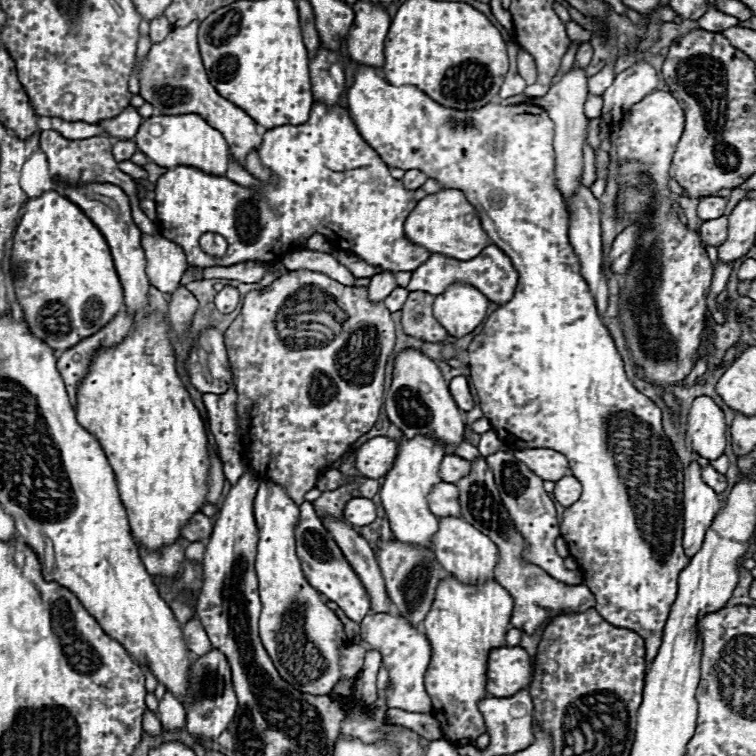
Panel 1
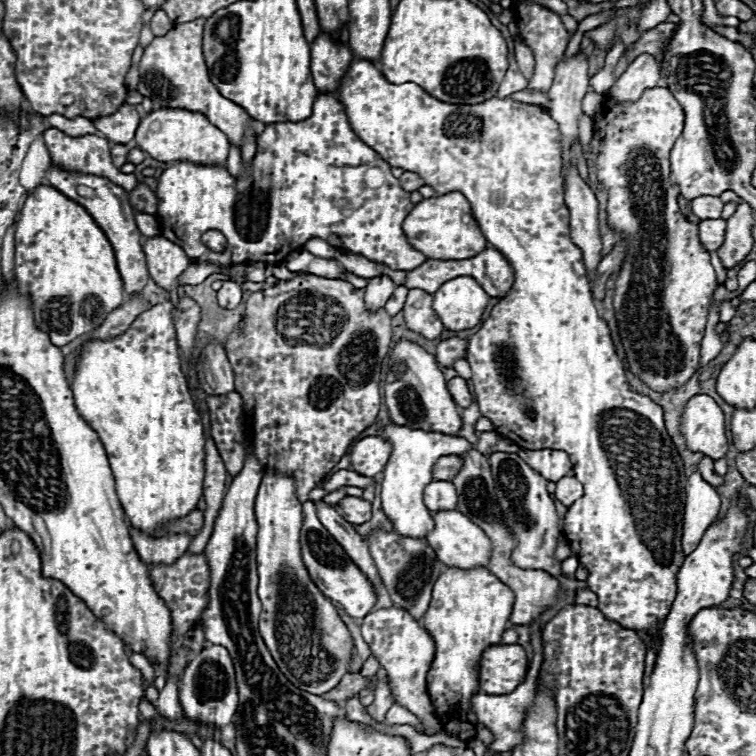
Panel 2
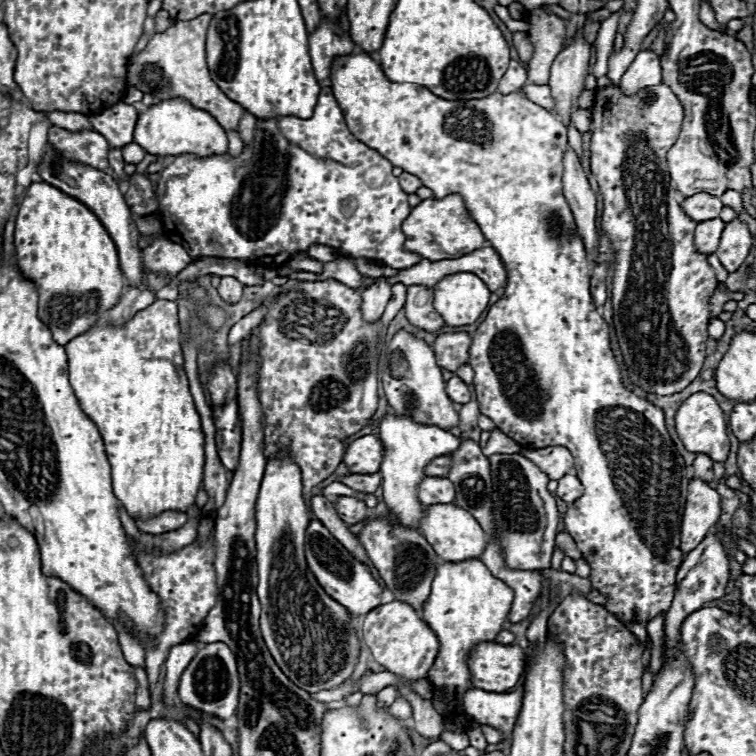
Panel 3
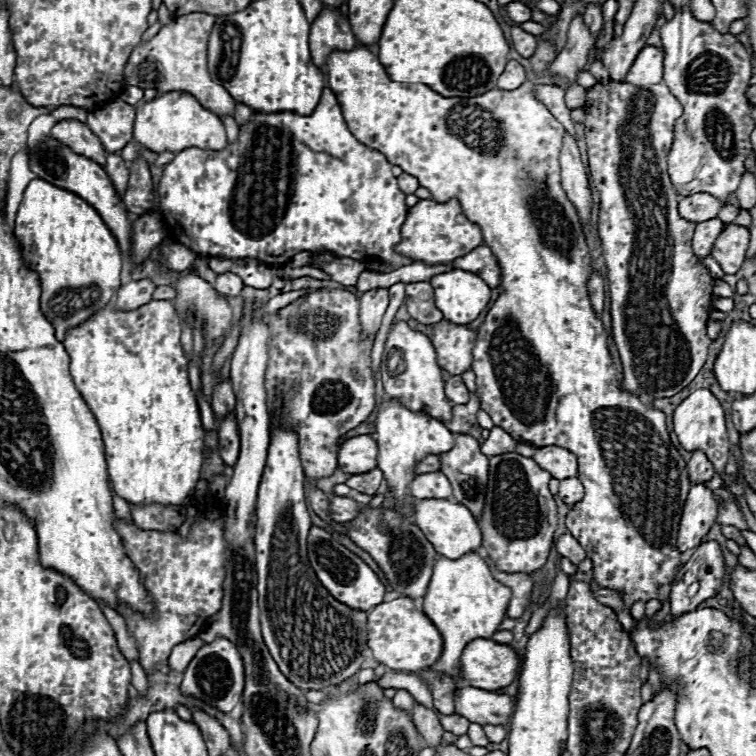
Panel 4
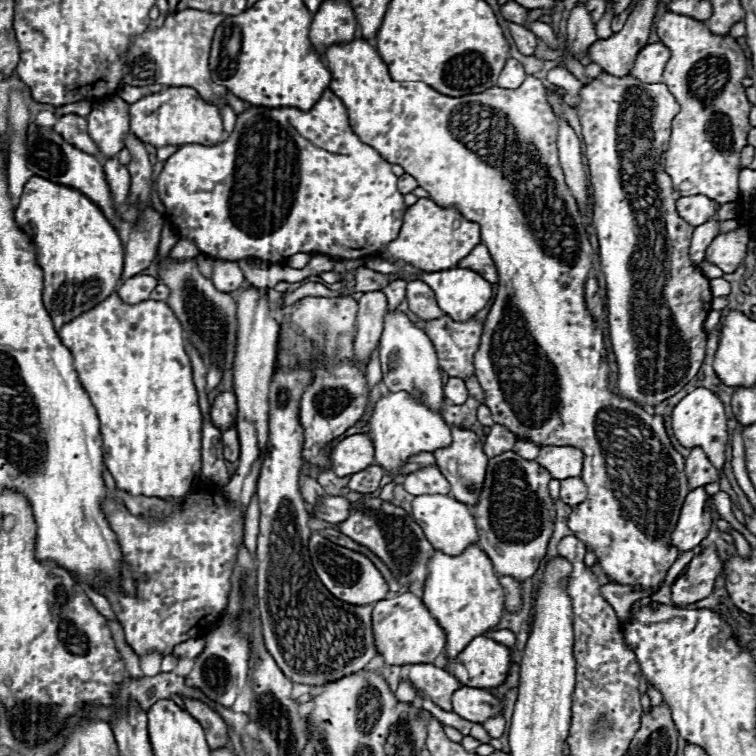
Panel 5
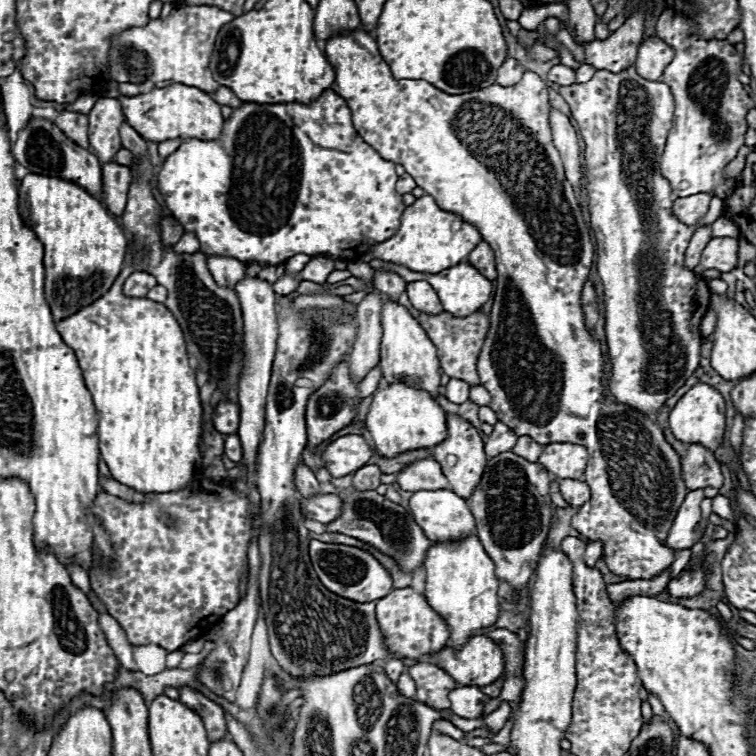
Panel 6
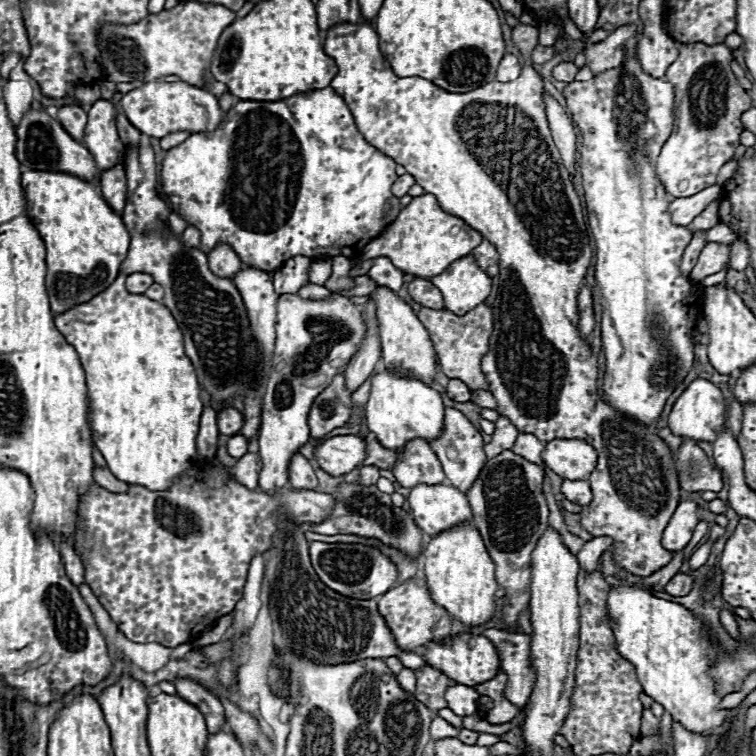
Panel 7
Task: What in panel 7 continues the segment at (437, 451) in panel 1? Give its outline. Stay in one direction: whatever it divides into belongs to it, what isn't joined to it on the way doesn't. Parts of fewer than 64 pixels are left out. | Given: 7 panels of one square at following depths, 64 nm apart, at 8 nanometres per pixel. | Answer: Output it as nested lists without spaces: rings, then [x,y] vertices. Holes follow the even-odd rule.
[[[390,370],[376,372],[372,376],[370,396],[366,402],[366,422],[368,422],[368,430],[376,434],[378,442],[384,448],[398,450],[416,436],[430,442],[440,436],[442,420],[444,420],[444,404],[438,390],[426,386],[420,380],[396,376]]]

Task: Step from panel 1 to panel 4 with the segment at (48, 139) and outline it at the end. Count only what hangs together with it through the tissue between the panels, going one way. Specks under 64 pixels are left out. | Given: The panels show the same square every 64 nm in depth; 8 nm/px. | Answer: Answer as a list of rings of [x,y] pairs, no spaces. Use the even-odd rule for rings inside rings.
[[[62,120],[52,128],[50,136],[54,136],[58,142],[72,148],[72,152],[82,154],[82,156],[98,162],[100,166],[106,164],[106,150],[102,148],[100,140],[88,130],[88,126],[84,122]]]

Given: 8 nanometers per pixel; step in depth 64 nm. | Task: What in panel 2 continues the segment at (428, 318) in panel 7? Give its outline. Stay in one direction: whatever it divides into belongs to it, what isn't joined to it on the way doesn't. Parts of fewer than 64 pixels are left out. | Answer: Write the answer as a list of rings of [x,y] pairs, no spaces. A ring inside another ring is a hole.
[[[454,336],[454,338],[444,338],[444,340],[440,340],[438,346],[436,346],[436,362],[438,362],[440,366],[452,368],[452,364],[454,364],[456,360],[464,358],[466,346],[468,346],[468,342],[462,340],[462,338],[456,338],[456,336]]]

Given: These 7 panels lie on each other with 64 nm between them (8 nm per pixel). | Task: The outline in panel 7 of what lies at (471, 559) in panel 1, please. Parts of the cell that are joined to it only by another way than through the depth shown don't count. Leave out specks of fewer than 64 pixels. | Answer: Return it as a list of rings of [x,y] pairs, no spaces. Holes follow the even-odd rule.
[[[418,484],[412,488],[408,502],[414,522],[430,536],[472,520],[466,494],[450,484]]]

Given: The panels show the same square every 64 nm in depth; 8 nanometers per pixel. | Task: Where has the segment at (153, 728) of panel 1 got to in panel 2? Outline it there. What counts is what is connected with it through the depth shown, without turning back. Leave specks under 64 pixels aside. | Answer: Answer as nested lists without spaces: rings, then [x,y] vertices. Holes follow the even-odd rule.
[[[146,696],[140,700],[138,710],[140,710],[140,716],[144,716],[148,722],[154,722],[154,718],[156,718],[156,706],[150,704],[150,702],[146,700]]]

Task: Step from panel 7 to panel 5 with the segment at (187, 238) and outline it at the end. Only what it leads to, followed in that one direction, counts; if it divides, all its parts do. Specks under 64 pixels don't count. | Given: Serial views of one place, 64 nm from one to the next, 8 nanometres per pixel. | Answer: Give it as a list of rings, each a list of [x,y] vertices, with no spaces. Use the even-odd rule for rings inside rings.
[[[178,240],[178,244],[170,250],[170,256],[174,260],[184,260],[184,258],[194,258],[198,256],[200,250],[196,248],[196,244],[192,240]]]

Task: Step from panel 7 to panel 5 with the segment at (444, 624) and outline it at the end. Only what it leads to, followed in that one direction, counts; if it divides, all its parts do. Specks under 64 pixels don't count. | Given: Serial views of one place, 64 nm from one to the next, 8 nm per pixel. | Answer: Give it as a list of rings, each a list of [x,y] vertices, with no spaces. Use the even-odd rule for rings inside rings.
[[[410,590],[398,594],[396,598],[386,598],[374,604],[372,626],[376,648],[386,664],[432,664],[446,646],[446,634],[438,620],[428,612],[422,598],[414,596]]]

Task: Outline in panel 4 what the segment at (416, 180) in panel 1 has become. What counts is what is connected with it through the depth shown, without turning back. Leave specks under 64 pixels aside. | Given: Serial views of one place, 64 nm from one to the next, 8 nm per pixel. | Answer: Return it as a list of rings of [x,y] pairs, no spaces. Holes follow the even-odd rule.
[[[410,174],[398,176],[398,184],[400,184],[400,190],[402,190],[404,194],[412,194],[412,192],[416,192],[416,188],[420,186],[418,180],[416,180],[414,176],[410,176]]]

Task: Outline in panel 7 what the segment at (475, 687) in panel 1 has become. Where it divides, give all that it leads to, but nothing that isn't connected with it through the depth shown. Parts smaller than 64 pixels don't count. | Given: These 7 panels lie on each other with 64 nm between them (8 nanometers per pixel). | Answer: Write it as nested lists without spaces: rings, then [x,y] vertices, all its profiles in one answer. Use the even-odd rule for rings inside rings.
[[[470,522],[452,526],[424,546],[424,572],[432,594],[432,600],[444,606],[452,618],[458,618],[466,626],[478,626],[494,614],[494,592],[498,590],[494,578],[494,562],[482,542],[478,528]]]

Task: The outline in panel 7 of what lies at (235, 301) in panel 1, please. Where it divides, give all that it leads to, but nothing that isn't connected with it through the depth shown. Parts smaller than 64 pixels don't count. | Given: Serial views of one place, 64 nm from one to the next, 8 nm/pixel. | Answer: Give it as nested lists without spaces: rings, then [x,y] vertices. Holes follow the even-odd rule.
[[[222,242],[208,252],[208,262],[216,276],[226,276],[226,278],[234,278],[234,272],[238,272],[238,268],[244,266],[238,254],[228,244]]]

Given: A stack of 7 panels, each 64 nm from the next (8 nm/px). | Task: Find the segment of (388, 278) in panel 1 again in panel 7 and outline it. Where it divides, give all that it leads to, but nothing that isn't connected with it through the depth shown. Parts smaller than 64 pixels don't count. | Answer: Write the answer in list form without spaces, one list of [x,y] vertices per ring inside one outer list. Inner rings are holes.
[[[368,302],[364,308],[364,322],[368,326],[366,344],[352,356],[352,360],[346,366],[344,378],[346,378],[346,390],[354,392],[358,390],[368,376],[374,372],[374,366],[380,358],[380,336],[378,336],[378,324],[376,324],[376,306],[374,302]]]

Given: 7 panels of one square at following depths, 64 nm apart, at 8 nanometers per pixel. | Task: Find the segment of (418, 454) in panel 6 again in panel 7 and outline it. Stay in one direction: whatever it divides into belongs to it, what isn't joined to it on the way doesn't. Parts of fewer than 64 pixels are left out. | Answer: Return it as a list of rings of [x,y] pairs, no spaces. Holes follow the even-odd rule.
[[[370,440],[366,446],[366,452],[368,456],[362,460],[362,464],[378,464],[378,468],[382,470],[390,470],[398,458],[396,452],[384,448],[378,440]]]

